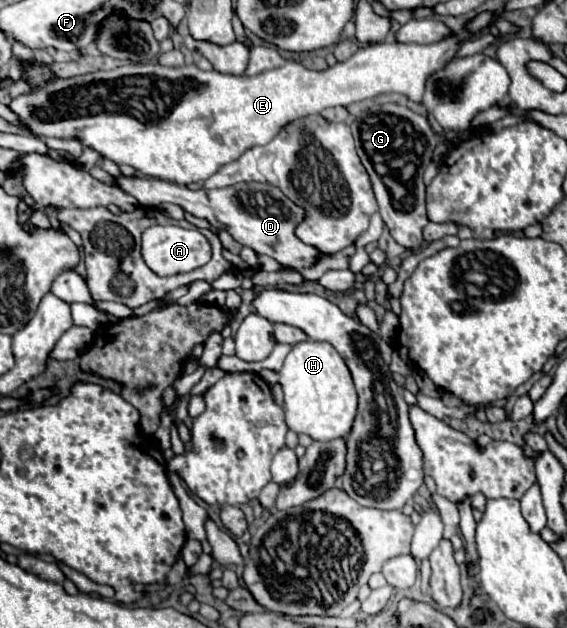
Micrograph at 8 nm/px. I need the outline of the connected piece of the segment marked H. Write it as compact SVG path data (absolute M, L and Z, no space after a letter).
M305 340L291 348L285 358L285 364L279 372L261 370L259 372L271 386L279 382L285 392L285 416L289 430L297 434L307 434L313 440L333 440L345 438L353 426L357 412L357 392L353 378L343 358L327 342Z

